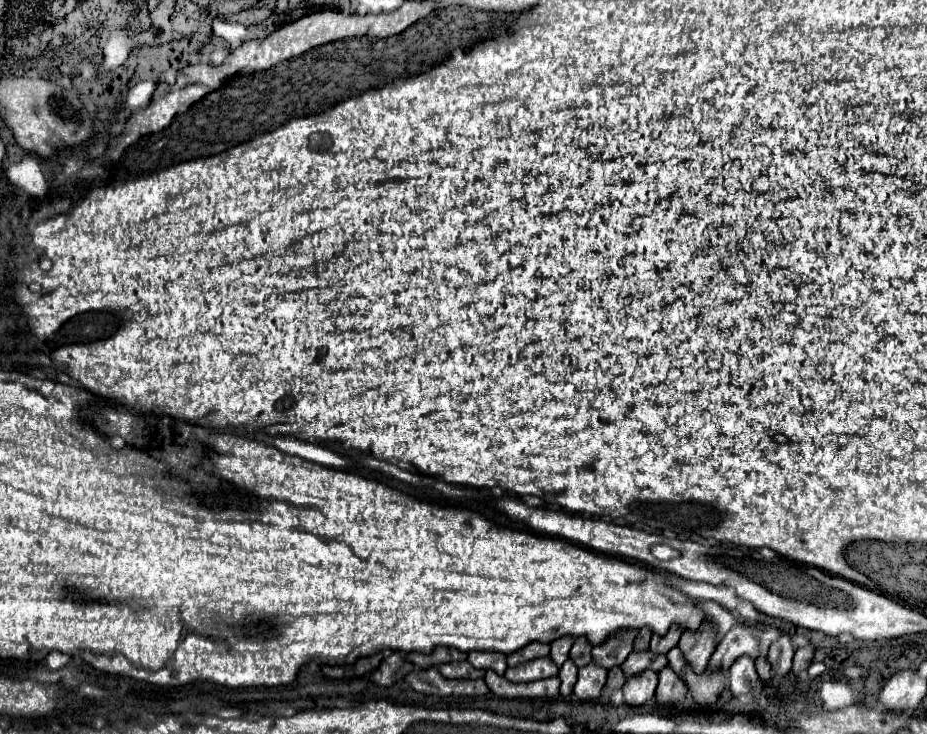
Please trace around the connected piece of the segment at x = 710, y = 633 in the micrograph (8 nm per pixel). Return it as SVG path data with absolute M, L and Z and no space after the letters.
M705 619L697 631L683 631L679 645L695 673L703 673L707 669L709 657L717 649L719 639L719 629L711 619Z

